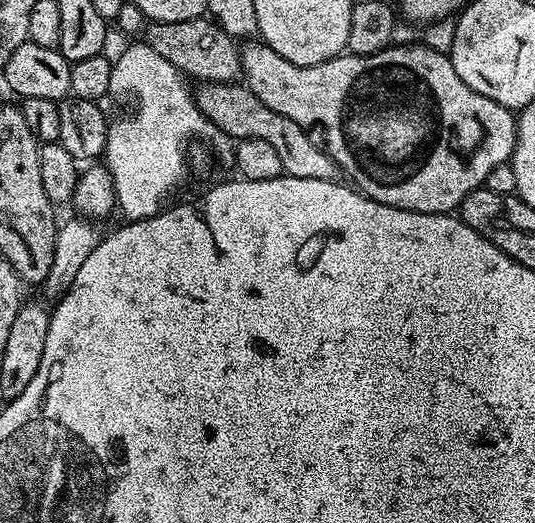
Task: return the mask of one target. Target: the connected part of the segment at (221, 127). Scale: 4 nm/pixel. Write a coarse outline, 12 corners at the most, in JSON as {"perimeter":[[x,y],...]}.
{"perimeter":[[204,82],[195,104],[231,141],[269,141],[284,175],[339,166],[246,86]]}

